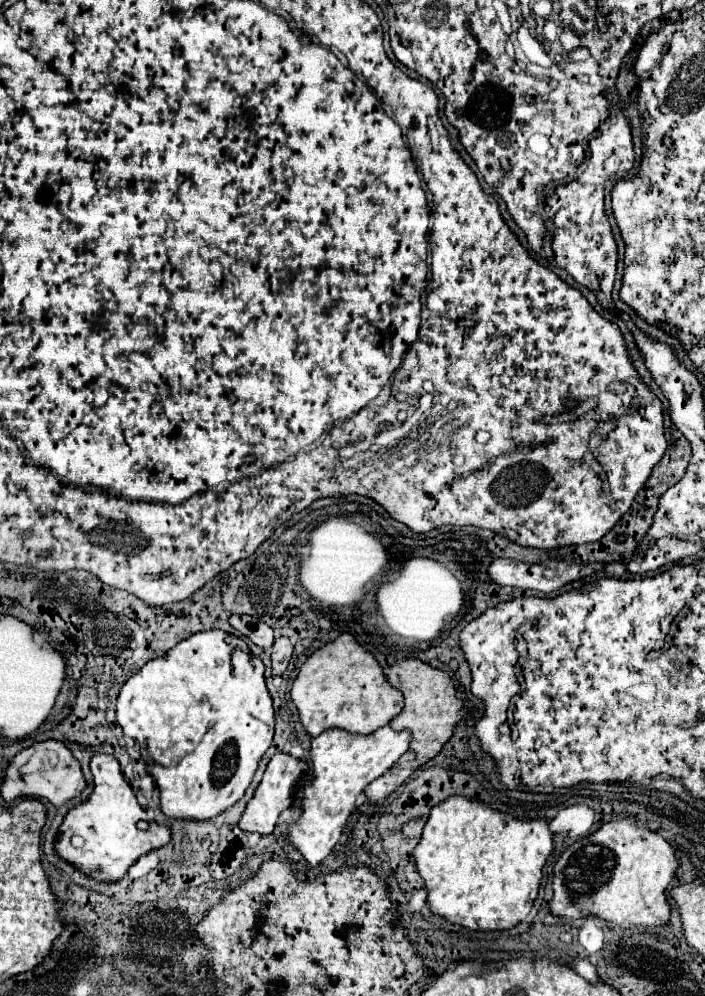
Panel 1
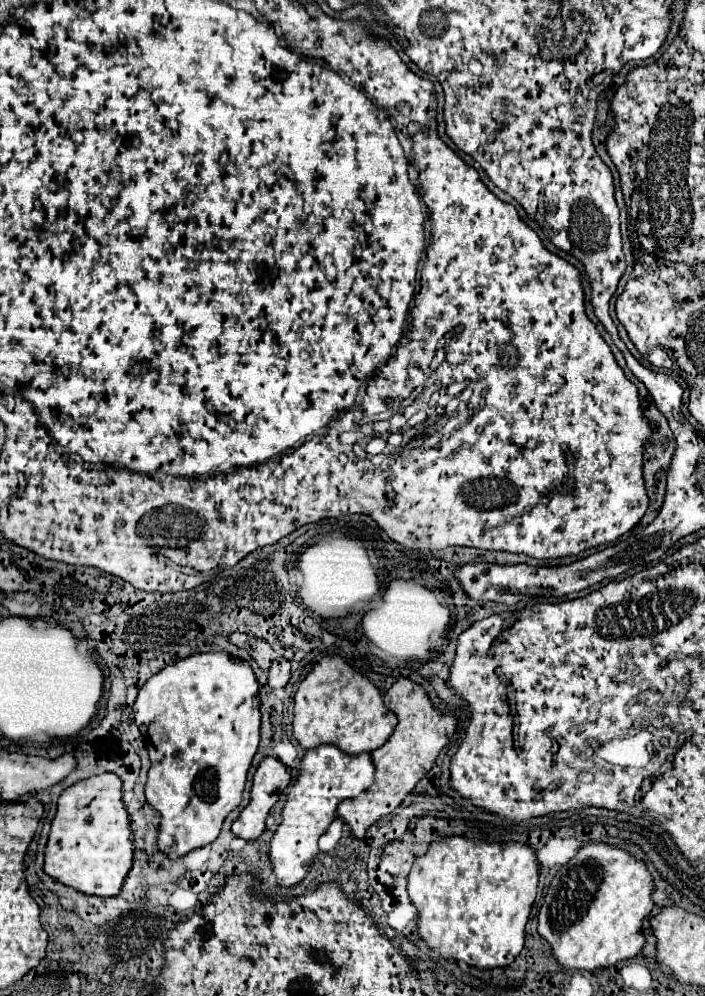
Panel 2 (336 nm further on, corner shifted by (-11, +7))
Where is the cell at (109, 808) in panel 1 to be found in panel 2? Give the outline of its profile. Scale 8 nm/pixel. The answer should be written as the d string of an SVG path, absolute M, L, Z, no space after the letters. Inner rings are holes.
M101 773L95 777L89 777L85 781L79 781L65 789L57 803L57 815L51 825L49 843L45 849L45 873L53 879L81 891L87 895L99 895L99 897L115 897L119 895L125 877L133 865L133 831L131 831L131 815L125 809L123 795L121 795L123 781L115 773Z

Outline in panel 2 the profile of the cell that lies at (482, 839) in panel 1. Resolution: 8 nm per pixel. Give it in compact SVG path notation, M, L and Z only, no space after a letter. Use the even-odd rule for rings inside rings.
M463 835L439 837L425 855L421 855L409 873L407 891L419 909L419 935L441 957L465 961L479 969L507 967L521 953L525 943L525 925L537 897L539 861L537 853L527 843L493 843L475 841Z

